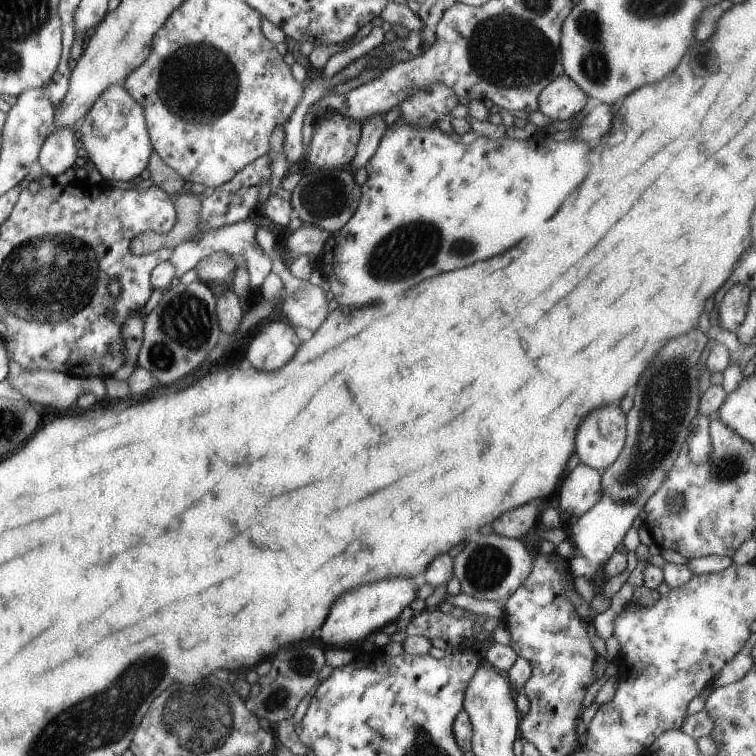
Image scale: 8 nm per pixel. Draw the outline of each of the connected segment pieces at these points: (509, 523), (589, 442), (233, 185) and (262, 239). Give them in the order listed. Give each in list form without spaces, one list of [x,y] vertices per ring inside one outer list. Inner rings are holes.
[[[528,502],[520,508],[504,512],[500,518],[492,522],[492,528],[496,534],[502,534],[502,537],[526,538],[537,528],[536,502]]]
[[[620,404],[593,410],[576,432],[579,462],[603,471],[618,458],[626,435],[626,415]]]
[[[259,156],[246,167],[237,172],[230,180],[217,186],[214,192],[205,197],[201,204],[201,215],[198,231],[218,228],[236,221],[244,220],[257,214],[257,202],[260,186],[271,178],[270,160],[268,156]]]
[[[254,224],[253,235],[257,244],[262,248],[264,254],[269,256],[272,260],[272,268],[270,270],[271,273],[278,275],[285,284],[283,292],[284,302],[282,304],[284,314],[286,314],[288,320],[292,322],[294,327],[305,326],[308,328],[308,330],[312,330],[312,332],[314,332],[329,315],[328,301],[331,295],[324,293],[324,290],[316,285],[312,285],[309,281],[296,279],[292,273],[290,273],[290,269],[288,269],[288,266],[286,266],[281,259],[280,253],[275,249],[279,239],[273,237],[270,231],[262,227],[257,228],[257,226]]]

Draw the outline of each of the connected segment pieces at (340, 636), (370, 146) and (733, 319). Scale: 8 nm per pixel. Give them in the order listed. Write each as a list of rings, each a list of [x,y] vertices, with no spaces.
[[[421,577],[414,578],[414,580],[396,578],[396,580],[382,580],[376,584],[368,584],[352,592],[346,592],[344,596],[340,596],[340,600],[336,600],[336,604],[332,604],[328,618],[324,626],[320,628],[320,638],[324,642],[320,645],[327,650],[346,646],[346,642],[360,642],[388,624],[396,622],[404,608],[417,599],[416,590],[422,582]]]
[[[386,113],[369,116],[363,122],[361,137],[357,144],[357,153],[350,162],[354,172],[365,166],[367,160],[370,160],[376,152],[381,136],[387,129],[386,122],[384,121],[385,116]]]
[[[737,282],[726,292],[715,320],[722,321],[722,326],[730,332],[736,332],[738,327],[744,322],[751,288],[744,283]]]

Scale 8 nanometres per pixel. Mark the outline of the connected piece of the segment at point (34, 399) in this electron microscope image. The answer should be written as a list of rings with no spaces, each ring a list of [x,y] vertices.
[[[14,368],[6,378],[10,388],[23,394],[31,403],[66,408],[80,394],[91,392],[100,399],[106,396],[105,379],[100,377],[73,377],[44,369]]]

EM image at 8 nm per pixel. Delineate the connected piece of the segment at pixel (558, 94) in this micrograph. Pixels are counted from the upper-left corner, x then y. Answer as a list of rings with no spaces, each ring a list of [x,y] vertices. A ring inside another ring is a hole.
[[[566,73],[557,76],[539,94],[539,111],[550,121],[574,120],[589,96]]]

